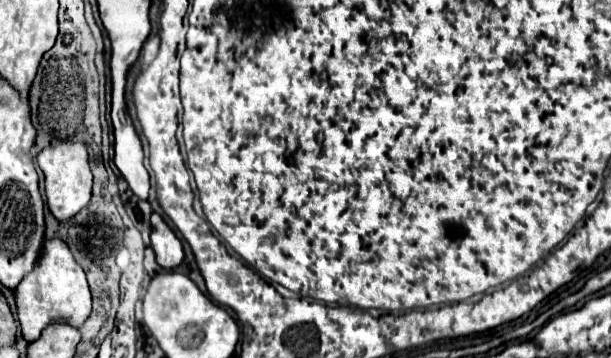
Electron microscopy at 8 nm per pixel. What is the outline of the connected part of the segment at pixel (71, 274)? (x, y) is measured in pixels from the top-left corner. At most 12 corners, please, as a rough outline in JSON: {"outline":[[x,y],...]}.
{"outline":[[60,238],[16,288],[22,336],[76,328],[92,310],[84,270]]}

